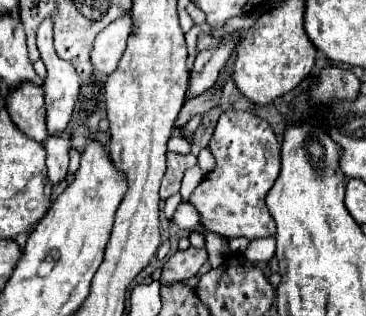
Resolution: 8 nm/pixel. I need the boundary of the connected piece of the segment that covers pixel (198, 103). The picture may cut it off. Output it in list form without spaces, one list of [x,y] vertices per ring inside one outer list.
[[[219,88],[219,90],[211,90],[211,92],[203,94],[203,96],[193,98],[193,100],[187,100],[187,102],[183,104],[177,120],[175,120],[175,128],[181,132],[181,130],[185,128],[185,124],[189,122],[191,116],[195,116],[195,114],[205,114],[207,110],[211,110],[213,106],[219,104],[219,98],[221,98],[221,88]]]

